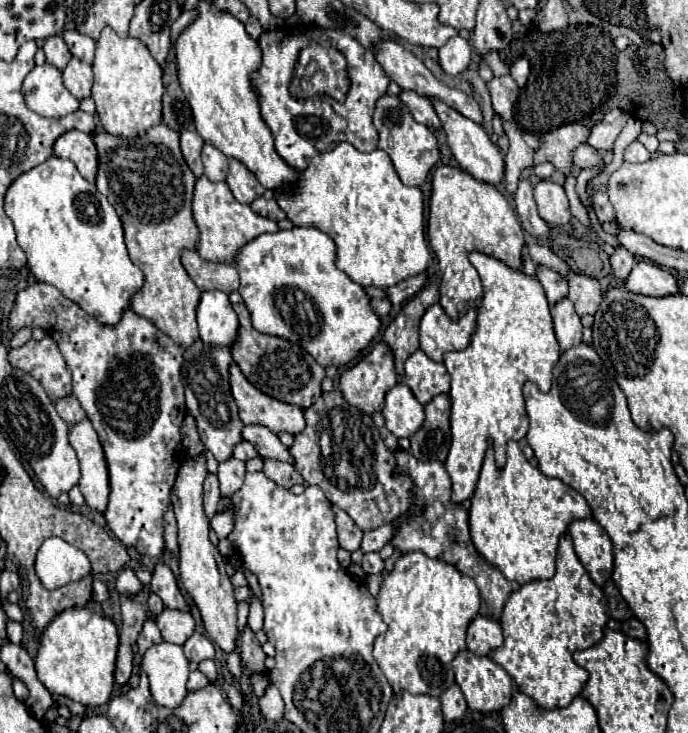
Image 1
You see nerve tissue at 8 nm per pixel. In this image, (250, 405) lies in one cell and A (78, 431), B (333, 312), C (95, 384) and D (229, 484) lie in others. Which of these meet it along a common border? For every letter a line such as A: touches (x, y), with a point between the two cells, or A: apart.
A: apart
B: apart
C: apart
D: apart

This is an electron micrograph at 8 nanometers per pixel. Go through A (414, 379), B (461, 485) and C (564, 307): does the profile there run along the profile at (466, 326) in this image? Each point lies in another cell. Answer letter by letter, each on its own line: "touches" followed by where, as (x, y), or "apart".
A: touches (429, 356)
B: touches (469, 341)
C: apart

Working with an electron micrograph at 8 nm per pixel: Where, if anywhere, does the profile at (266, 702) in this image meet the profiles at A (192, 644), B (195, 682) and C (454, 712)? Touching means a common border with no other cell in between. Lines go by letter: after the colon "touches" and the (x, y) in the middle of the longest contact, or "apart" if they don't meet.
A: apart
B: apart
C: apart

